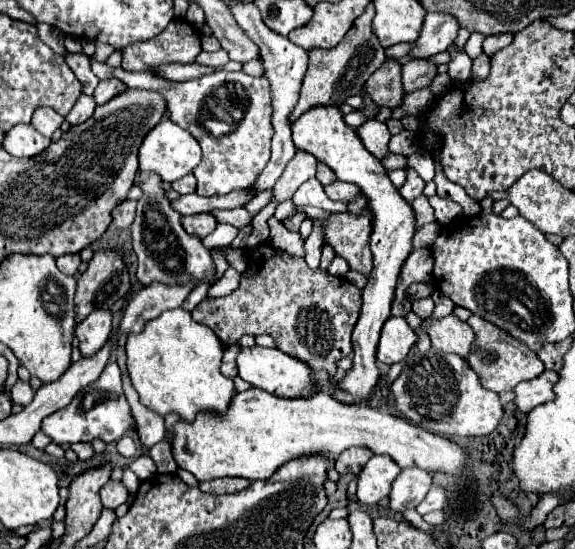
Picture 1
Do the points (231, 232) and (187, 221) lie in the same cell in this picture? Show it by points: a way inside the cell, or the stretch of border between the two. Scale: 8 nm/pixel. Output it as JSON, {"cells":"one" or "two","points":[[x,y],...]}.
{"cells":"two","points":[[201,239],[211,234],[216,229],[219,223]]}

